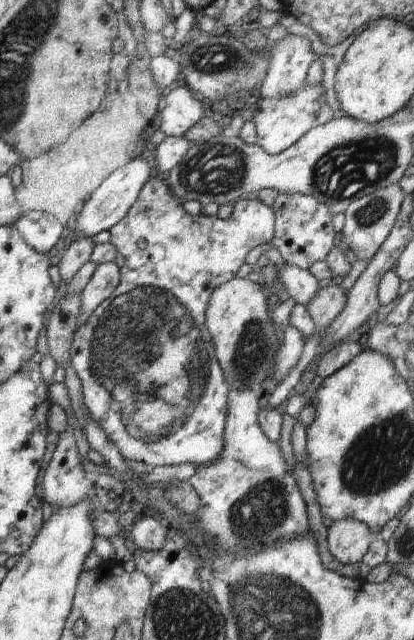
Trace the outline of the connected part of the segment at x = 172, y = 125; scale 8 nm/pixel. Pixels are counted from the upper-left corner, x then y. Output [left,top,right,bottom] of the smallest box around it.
[159,84,209,137]

